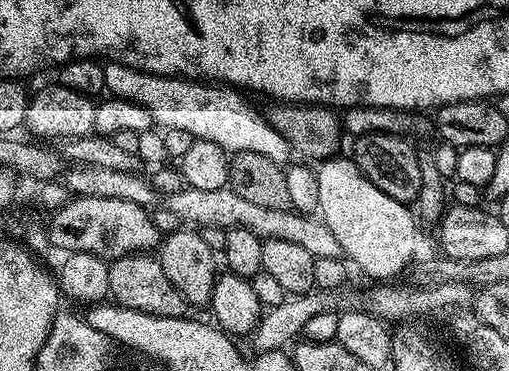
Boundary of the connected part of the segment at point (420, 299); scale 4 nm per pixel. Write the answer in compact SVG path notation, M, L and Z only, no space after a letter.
M443 281L433 284L432 289L409 289L406 285L394 284L398 283L380 283L377 284L380 286L376 289L368 289L364 293L358 293L355 296L350 295L347 298L338 297L342 295L320 288L315 288L308 293L295 293L287 296L284 303L263 312L260 323L252 334L255 350L258 353L277 353L285 350L303 332L308 319L315 318L321 312L359 309L387 323L402 323L424 313L438 313L441 309L448 308L449 305L469 306L473 302L476 292L475 286L468 283L448 283Z

